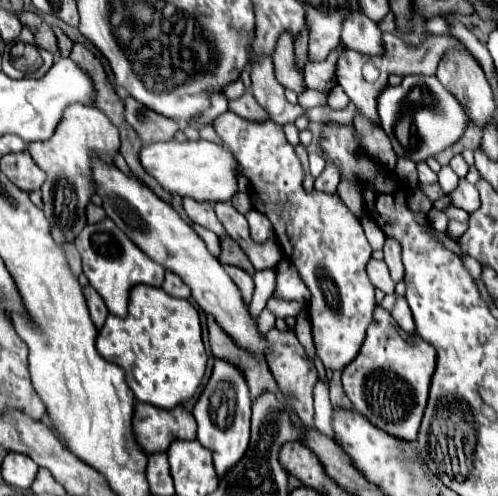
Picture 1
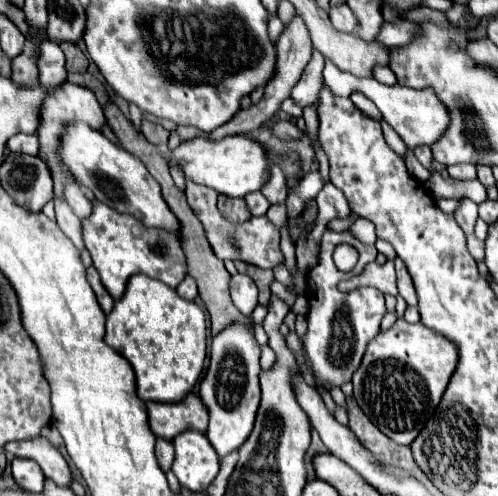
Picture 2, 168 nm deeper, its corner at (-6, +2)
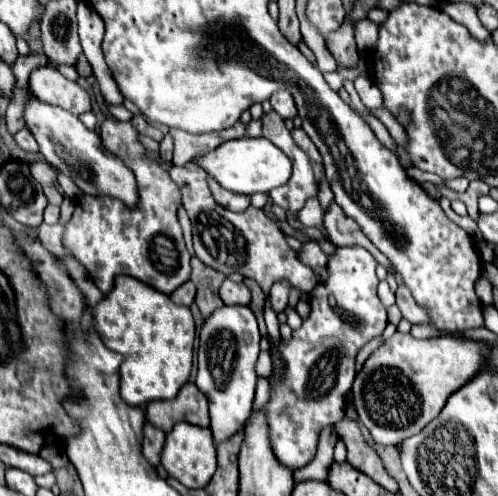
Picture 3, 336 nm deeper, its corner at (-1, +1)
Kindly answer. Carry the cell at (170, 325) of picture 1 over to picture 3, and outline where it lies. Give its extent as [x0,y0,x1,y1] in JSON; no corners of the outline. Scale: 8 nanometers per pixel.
[83,275,195,405]

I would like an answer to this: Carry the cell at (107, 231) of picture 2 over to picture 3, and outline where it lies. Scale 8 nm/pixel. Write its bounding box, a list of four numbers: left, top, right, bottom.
[65,119,189,295]

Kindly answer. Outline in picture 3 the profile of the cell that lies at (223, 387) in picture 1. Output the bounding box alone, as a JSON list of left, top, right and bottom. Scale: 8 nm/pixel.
[197,307,259,445]

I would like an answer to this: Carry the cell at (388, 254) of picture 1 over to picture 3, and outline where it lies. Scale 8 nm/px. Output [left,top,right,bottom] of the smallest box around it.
[395,283,429,323]

